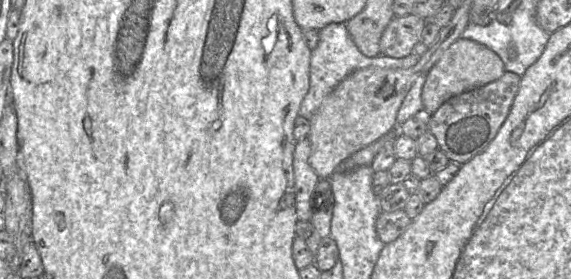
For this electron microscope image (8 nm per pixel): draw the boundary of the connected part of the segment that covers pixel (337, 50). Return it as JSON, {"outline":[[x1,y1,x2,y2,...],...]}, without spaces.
{"outline":[[331,23,320,29,318,35,318,44,311,51,309,89,299,109,299,116,307,120,312,118,324,98,352,72,370,66,385,69,407,69,415,66,421,58,412,53,404,58,392,58,384,55,367,57,359,51,344,23]]}

